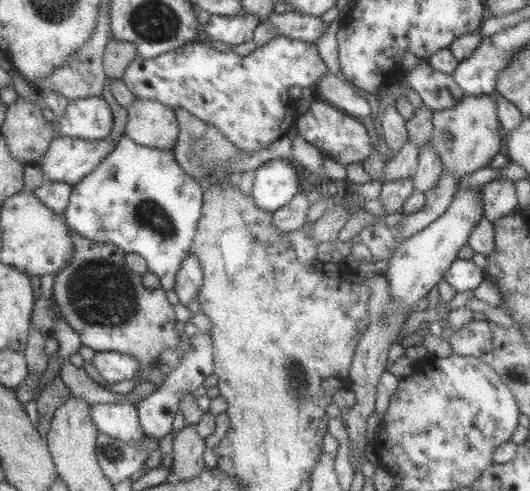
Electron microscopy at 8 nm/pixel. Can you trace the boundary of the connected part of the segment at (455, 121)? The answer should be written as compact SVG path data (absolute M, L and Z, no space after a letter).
M465 95L459 104L441 111L434 111L433 134L430 144L441 158L445 170L452 172L461 182L464 174L487 167L503 148L499 115L495 95Z

